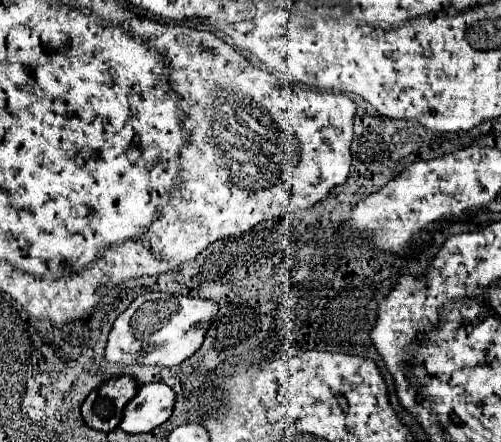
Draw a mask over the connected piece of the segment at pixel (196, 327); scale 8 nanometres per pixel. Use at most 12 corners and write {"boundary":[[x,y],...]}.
{"boundary":[[137,296],[105,360],[177,366],[199,350],[213,300]]}

